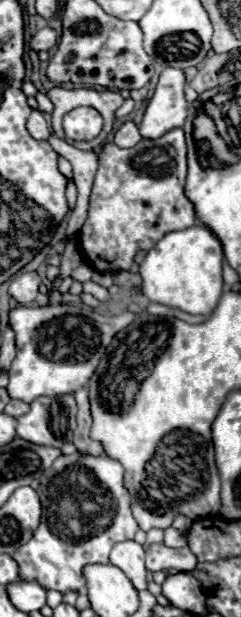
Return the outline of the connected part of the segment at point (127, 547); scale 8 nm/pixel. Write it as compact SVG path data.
M134 540L118 542L110 552L110 562L118 566L134 584L136 590L146 590L146 566L144 566L144 548Z

